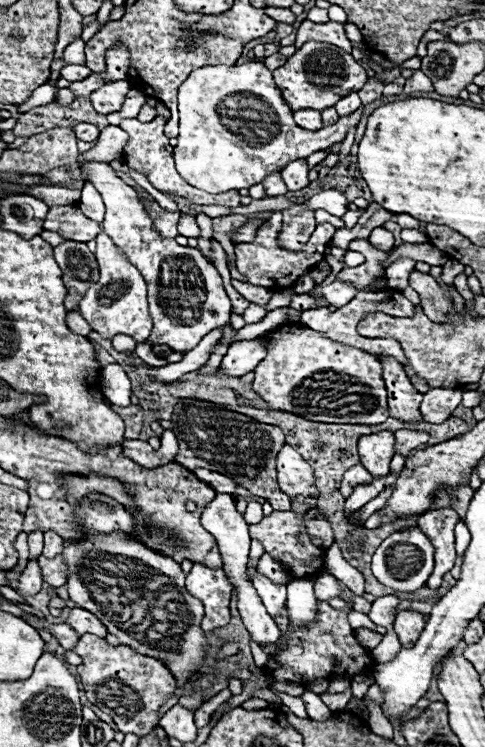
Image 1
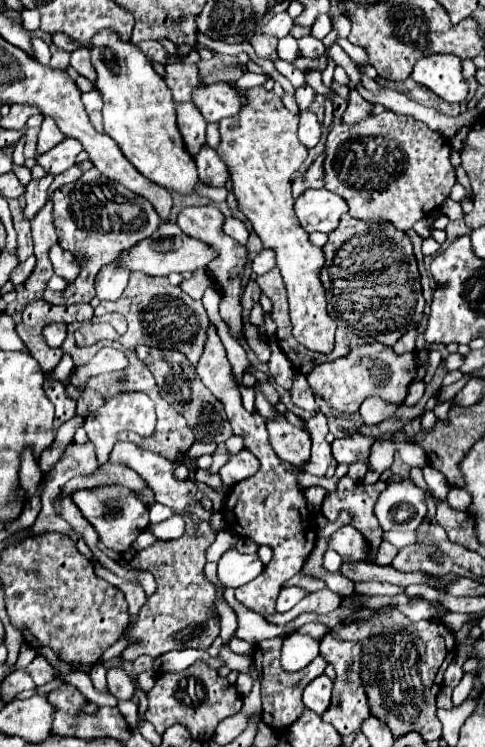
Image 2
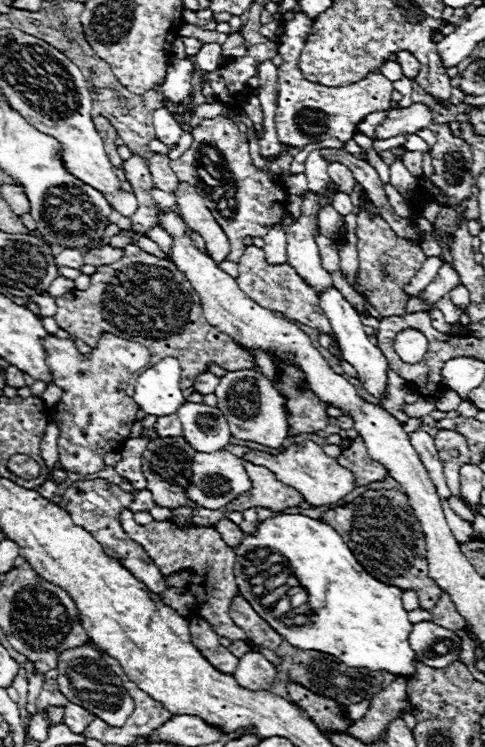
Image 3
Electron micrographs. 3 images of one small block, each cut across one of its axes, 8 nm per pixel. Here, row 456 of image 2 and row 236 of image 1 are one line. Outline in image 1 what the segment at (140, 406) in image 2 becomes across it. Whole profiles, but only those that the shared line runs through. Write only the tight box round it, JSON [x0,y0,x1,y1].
[78,232,152,342]

